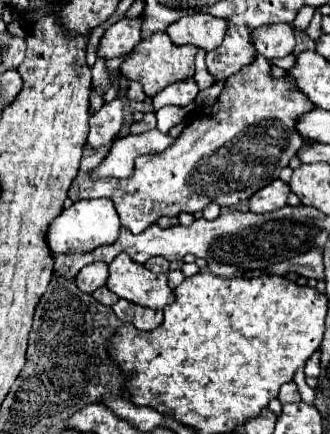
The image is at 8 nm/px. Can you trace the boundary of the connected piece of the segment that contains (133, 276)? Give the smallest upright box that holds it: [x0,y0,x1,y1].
[107,254,173,310]

